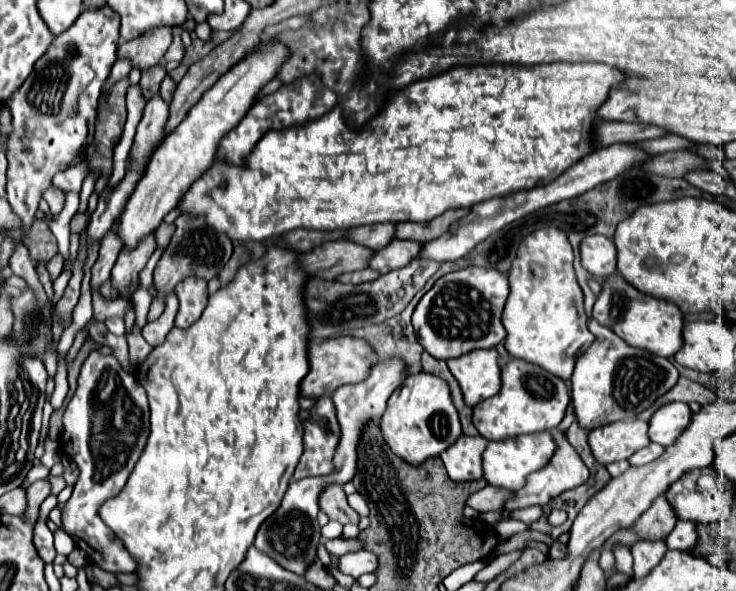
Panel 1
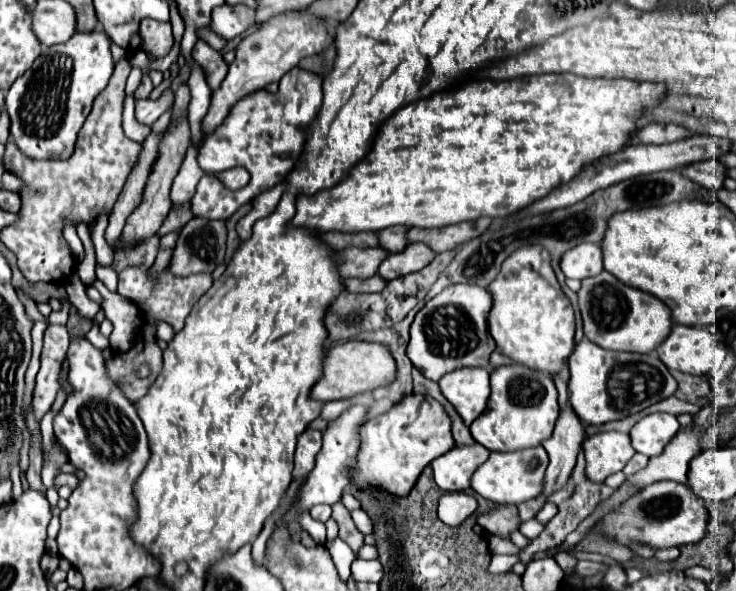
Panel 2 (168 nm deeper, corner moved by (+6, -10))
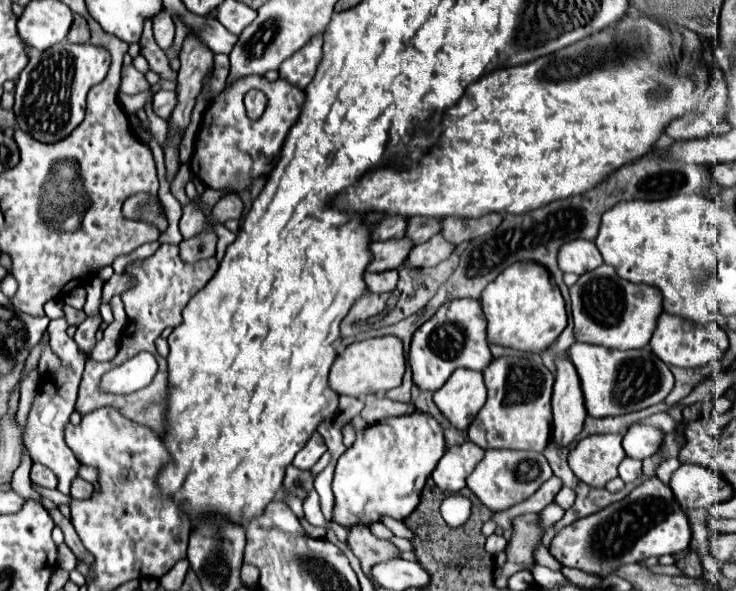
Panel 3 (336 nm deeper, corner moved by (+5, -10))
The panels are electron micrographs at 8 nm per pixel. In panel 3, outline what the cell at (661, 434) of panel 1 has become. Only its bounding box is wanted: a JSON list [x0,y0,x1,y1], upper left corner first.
[623,426,663,458]

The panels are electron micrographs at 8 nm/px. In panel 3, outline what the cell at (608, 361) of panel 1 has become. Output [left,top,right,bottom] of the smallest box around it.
[569,342,673,418]

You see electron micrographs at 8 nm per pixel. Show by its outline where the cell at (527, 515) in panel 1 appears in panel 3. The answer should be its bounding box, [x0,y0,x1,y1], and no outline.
[555,486,575,510]

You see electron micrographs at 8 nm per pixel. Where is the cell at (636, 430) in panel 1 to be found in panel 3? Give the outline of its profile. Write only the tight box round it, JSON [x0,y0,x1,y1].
[569,434,625,488]

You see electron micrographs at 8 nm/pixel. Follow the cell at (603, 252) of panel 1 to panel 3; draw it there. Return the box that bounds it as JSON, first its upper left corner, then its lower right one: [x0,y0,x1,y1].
[557,238,603,274]

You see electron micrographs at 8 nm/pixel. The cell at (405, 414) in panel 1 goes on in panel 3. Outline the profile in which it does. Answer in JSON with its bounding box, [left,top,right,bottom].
[331,412,443,530]

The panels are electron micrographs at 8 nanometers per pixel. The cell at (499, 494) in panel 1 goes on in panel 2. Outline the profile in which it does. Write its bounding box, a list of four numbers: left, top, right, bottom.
[478,504,520,538]

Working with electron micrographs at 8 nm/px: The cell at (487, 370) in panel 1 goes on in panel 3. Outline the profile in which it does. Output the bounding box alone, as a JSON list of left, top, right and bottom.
[433,368,485,430]

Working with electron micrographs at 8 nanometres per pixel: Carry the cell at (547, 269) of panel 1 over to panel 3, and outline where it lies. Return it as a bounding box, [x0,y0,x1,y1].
[481,262,567,352]

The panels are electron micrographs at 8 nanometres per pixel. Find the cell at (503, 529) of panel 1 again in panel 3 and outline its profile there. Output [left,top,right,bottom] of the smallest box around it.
[535,546,563,570]

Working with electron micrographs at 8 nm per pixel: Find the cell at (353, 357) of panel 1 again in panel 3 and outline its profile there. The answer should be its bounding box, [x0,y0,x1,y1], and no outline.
[329,336,405,396]

